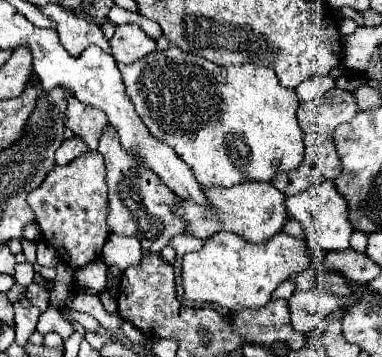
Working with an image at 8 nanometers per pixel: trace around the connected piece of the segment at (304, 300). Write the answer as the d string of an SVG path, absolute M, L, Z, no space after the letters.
M322 289L294 293L288 299L288 307L292 313L292 325L298 331L310 333L312 329L316 329L316 323L322 323L328 315L332 315L334 311L342 309L348 303L350 299L340 299L336 295L324 293Z

